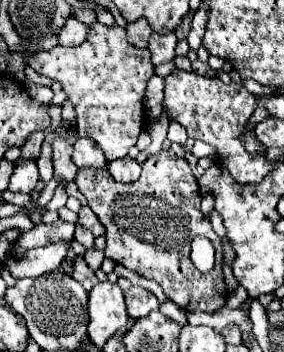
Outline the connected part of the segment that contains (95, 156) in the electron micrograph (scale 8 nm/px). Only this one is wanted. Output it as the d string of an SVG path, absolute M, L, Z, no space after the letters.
M79 137L73 145L73 163L79 169L91 167L91 169L107 171L107 161L105 161L105 155L103 155L101 147L95 141L85 139L85 137Z

